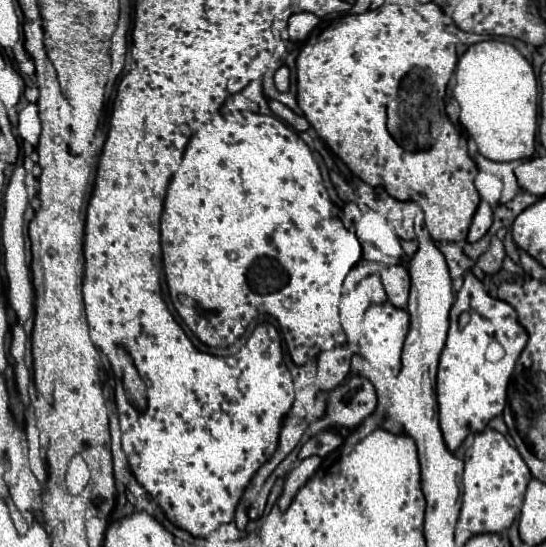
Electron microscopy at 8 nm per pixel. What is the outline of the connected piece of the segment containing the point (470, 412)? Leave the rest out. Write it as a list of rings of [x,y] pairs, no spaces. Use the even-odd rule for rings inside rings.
[[[467,272],[465,274],[465,282],[461,286],[461,290],[457,292],[457,298],[455,298],[455,304],[451,308],[451,316],[449,316],[449,336],[447,336],[447,346],[441,354],[441,362],[439,362],[439,374],[437,374],[437,406],[439,406],[439,426],[441,426],[441,432],[443,432],[443,440],[445,440],[445,446],[449,452],[455,452],[463,442],[465,438],[473,432],[473,430],[485,430],[487,428],[487,422],[493,418],[493,416],[499,416],[503,412],[507,403],[507,388],[513,368],[515,368],[515,362],[521,354],[521,350],[525,348],[525,342],[527,342],[527,334],[525,330],[521,328],[521,324],[517,322],[517,314],[515,310],[505,304],[505,306],[499,306],[499,300],[491,298],[485,290],[483,290],[483,284],[475,278],[473,272]],[[461,312],[469,312],[471,314],[471,322],[463,328],[463,330],[457,330],[457,316]],[[493,341],[497,341],[497,348],[495,348],[495,356],[491,362],[485,360],[485,348],[487,344]]]

